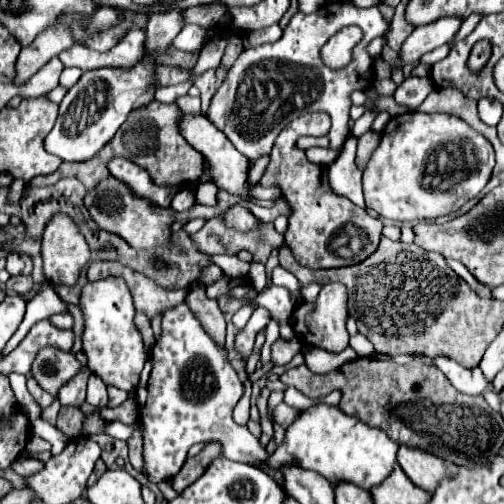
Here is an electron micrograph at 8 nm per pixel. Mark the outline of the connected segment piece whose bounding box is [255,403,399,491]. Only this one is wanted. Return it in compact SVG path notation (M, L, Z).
M319 403L301 413L285 431L283 445L277 447L277 451L269 457L267 463L255 467L263 469L281 487L285 487L285 477L281 469L285 465L297 465L301 469L317 471L331 485L339 485L345 481L365 491L371 491L375 485L381 485L393 473L393 467L397 463L397 451L399 445L391 441L381 429L367 427L355 417L345 415L341 409Z

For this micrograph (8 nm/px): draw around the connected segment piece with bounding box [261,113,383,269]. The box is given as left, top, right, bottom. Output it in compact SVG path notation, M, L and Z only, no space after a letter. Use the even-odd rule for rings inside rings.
M303 113L279 133L271 161L265 175L261 177L263 187L279 185L285 197L291 203L293 215L289 217L289 229L285 233L285 243L291 249L295 261L309 269L333 269L349 267L365 261L379 247L383 237L383 223L377 217L371 217L365 209L351 203L347 197L333 193L329 185L329 171L325 165L311 163L305 157L305 151L296 143L302 136L324 136L331 127L330 117L326 113Z

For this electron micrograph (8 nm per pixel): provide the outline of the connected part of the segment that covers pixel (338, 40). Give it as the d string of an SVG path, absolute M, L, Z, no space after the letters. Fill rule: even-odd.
M349 25L349 27L343 27L339 33L335 33L327 43L325 47L321 49L321 55L323 55L323 61L333 67L333 69L339 69L345 65L345 53L353 49L353 45L357 43L357 27L355 25Z

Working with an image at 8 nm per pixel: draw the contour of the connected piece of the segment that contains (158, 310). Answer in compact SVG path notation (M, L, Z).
M101 261L99 269L101 269L101 277L121 277L133 295L135 311L145 313L149 319L153 319L155 315L163 315L167 309L173 309L185 303L187 299L189 287L175 289L175 291L161 289L151 279L143 277L141 273L131 271L119 261Z

